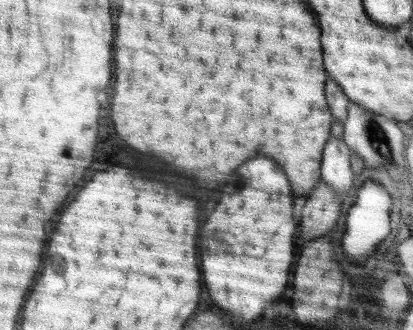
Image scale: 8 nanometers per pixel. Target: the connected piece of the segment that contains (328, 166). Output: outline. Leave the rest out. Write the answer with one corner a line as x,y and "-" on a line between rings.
330,138
323,156
324,182
335,192
343,193
352,186
354,175
347,144
342,139

